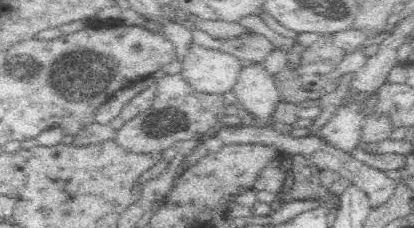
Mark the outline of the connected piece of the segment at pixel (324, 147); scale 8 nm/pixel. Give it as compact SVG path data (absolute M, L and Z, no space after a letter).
M250 123L247 127L225 127L217 133L219 139L223 139L225 143L248 143L248 144L260 144L270 147L275 151L285 152L286 154L299 154L303 157L311 160L314 163L316 170L330 169L337 172L340 176L347 178L350 182L357 185L359 188L363 188L369 196L369 202L371 206L376 208L385 201L393 198L394 189L397 185L397 180L389 178L385 172L378 169L367 166L361 163L359 160L346 154L344 151L333 147L327 142L321 141L321 138L317 135L310 135L305 137L293 137L289 134L279 133L274 128L267 126Z

